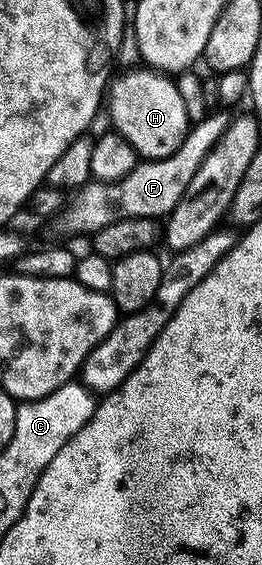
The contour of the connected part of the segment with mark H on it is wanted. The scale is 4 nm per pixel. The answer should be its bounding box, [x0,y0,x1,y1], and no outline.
[108,67,192,161]

